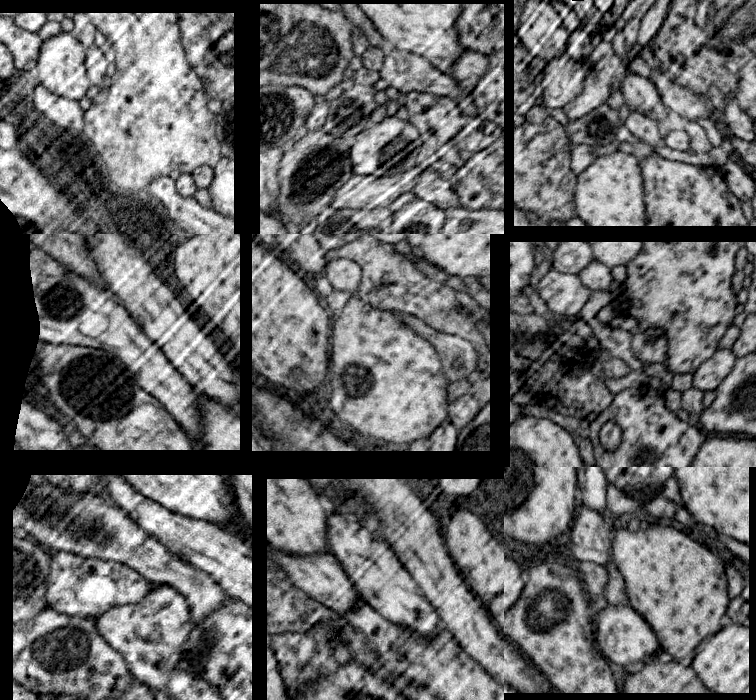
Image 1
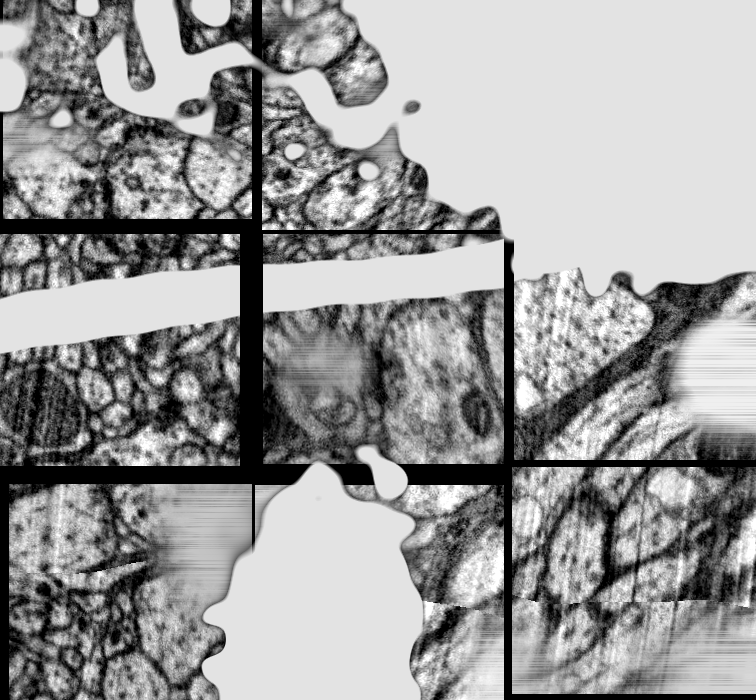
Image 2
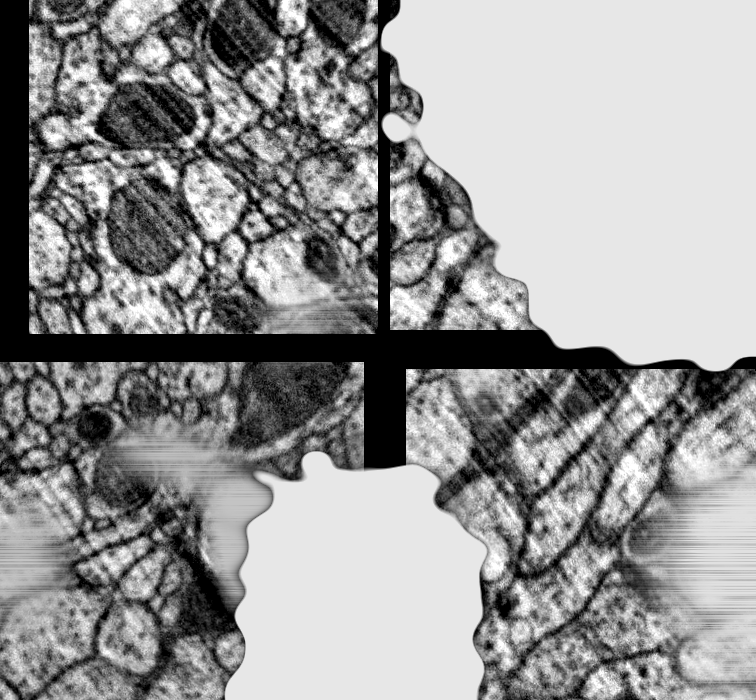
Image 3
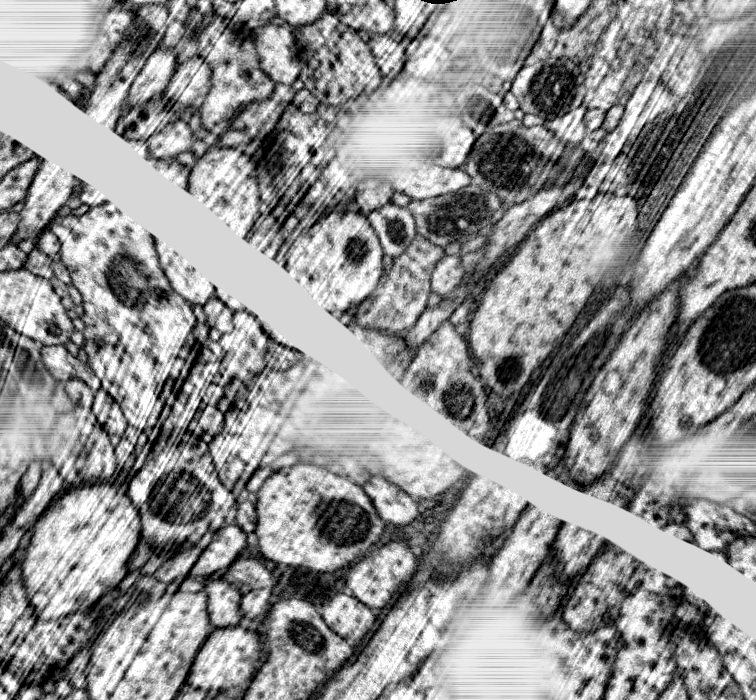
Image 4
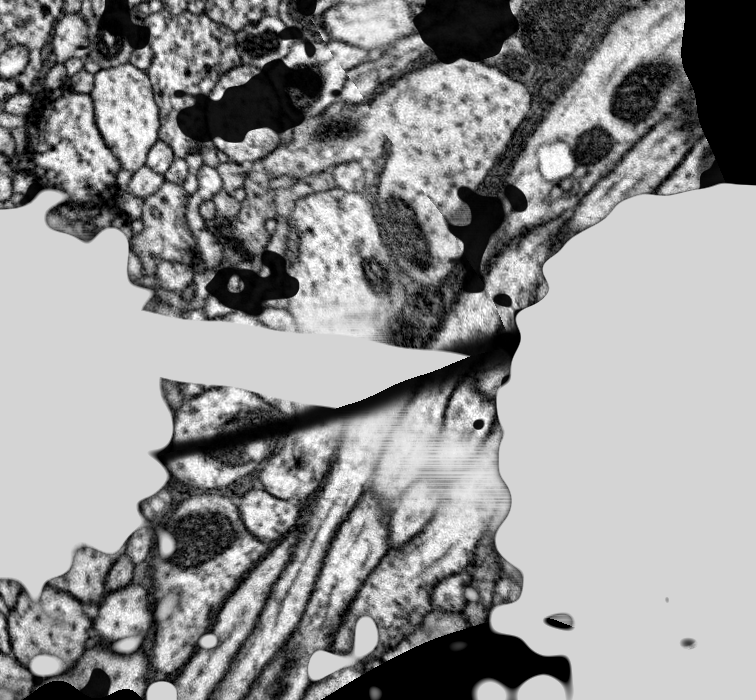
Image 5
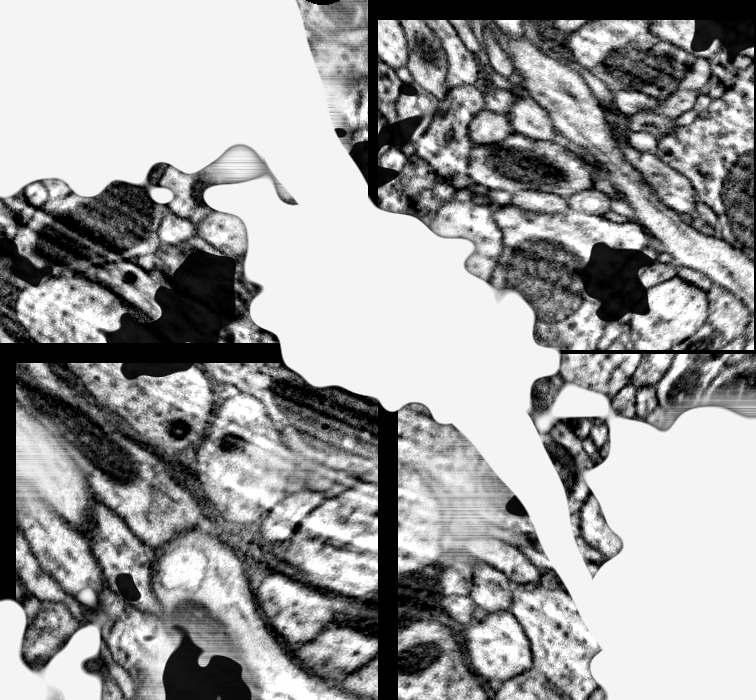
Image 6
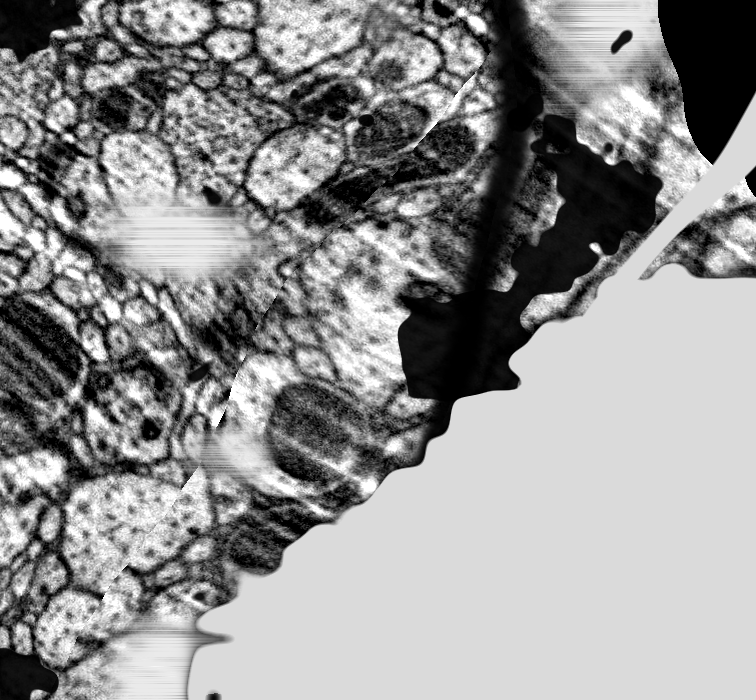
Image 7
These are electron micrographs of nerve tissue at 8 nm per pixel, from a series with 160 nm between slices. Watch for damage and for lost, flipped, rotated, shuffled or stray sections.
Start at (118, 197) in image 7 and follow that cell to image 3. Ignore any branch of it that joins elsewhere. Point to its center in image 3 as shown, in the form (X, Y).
(214, 192)

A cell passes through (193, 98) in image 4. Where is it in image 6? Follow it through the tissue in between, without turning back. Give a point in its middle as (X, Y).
(488, 127)

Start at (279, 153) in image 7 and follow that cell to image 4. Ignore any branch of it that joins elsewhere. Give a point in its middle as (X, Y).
(336, 262)

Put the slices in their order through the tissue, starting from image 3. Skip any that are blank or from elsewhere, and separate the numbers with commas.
3, 6, 4, 1, 2, 5, 7

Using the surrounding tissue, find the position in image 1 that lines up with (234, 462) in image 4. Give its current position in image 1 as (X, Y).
(587, 416)

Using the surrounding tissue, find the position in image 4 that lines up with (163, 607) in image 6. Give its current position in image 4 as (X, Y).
(516, 559)

